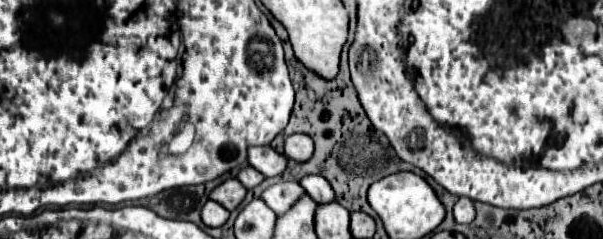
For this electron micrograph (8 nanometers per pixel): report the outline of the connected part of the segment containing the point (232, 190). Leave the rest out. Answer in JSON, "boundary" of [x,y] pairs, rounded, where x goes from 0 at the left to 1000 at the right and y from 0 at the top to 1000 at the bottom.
{"boundary":[[[378,745],[348,803],[348,837],[358,837],[375,879],[388,879],[405,837],[405,820],[408,820],[408,787],[391,745]]]}

